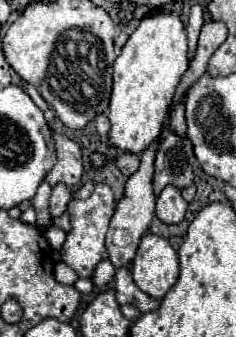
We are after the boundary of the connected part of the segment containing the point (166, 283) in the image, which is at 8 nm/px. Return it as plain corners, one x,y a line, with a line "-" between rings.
145,234
133,260
131,276
145,294
161,300
179,278
177,252
165,238

